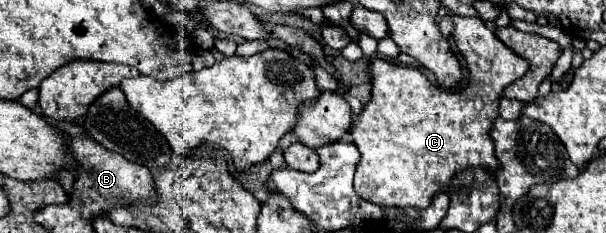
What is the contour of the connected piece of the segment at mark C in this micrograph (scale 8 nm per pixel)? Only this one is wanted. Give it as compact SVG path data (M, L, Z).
M454 16L454 42L466 60L470 72L470 86L462 92L450 94L433 86L418 69L376 58L372 62L372 98L358 116L358 122L350 128L354 144L358 146L362 158L356 166L354 190L360 198L378 206L416 206L426 208L432 198L440 192L454 192L452 178L466 168L482 166L490 174L500 168L494 156L494 144L490 130L498 118L498 102L502 92L514 80L520 80L528 72L528 60L504 46L498 36L480 18Z

